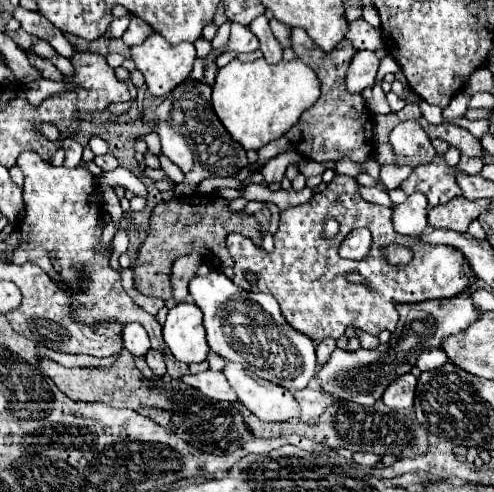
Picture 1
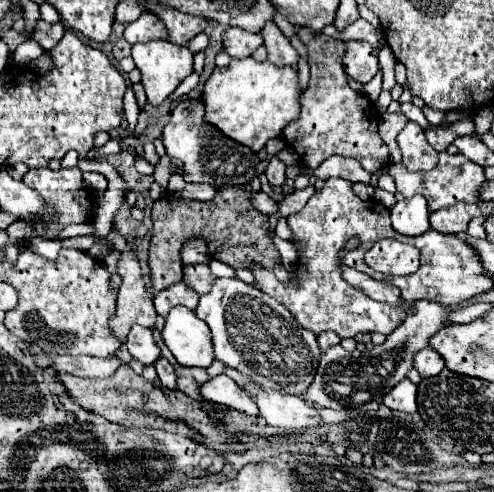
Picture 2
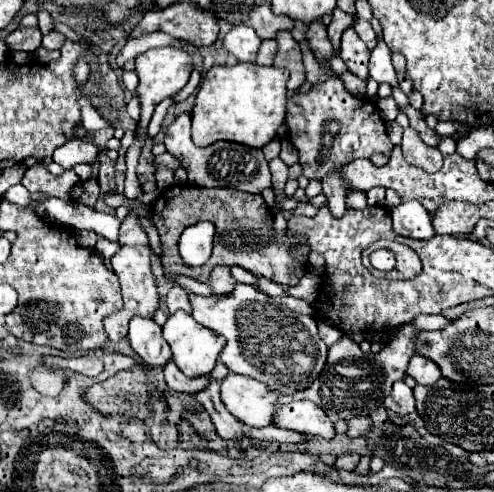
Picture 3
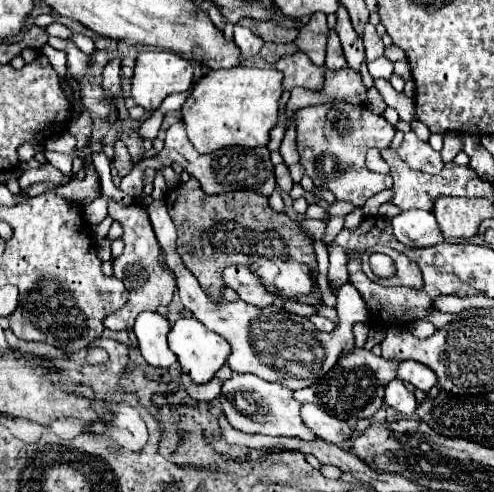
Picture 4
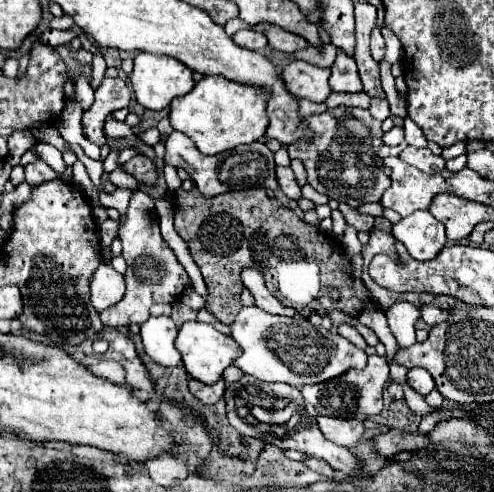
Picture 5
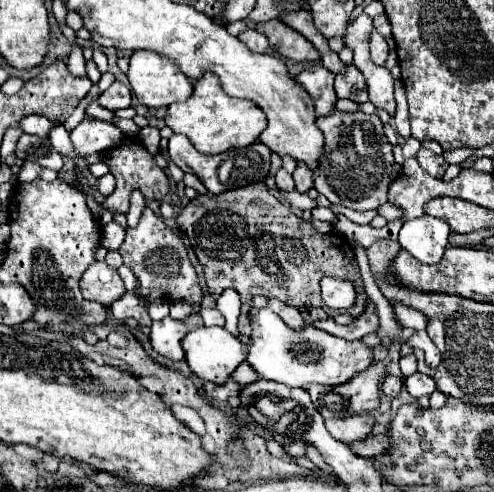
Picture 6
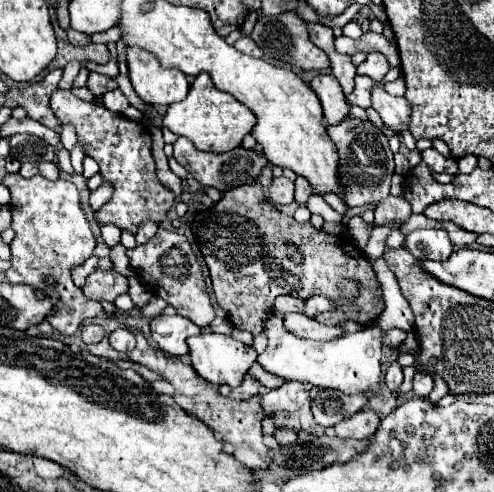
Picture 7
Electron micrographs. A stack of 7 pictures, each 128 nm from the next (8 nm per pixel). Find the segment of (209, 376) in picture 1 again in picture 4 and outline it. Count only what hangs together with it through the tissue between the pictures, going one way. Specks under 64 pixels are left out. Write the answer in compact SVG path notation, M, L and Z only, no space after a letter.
M232 374L230 380L224 382L220 402L224 408L226 420L232 428L246 434L266 434L266 436L284 436L284 438L300 438L300 440L318 440L316 434L304 424L298 410L298 400L294 400L292 390L282 384L266 382L254 374Z

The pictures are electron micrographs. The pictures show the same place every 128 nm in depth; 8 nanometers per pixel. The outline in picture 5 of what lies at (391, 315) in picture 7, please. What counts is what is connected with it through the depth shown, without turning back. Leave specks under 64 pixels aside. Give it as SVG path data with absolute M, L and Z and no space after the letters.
M422 306L420 308L420 318L428 324L428 326L434 326L434 324L440 324L448 318L448 312L444 310L438 310L436 306Z

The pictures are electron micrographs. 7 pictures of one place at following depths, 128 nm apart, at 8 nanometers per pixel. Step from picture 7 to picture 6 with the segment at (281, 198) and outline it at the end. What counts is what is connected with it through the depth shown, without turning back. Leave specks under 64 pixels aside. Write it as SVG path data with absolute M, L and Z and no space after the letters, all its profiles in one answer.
M280 168L280 170L276 172L276 186L278 186L278 190L282 190L282 192L292 192L292 190L294 190L294 180L292 180L292 176L290 176L284 168Z

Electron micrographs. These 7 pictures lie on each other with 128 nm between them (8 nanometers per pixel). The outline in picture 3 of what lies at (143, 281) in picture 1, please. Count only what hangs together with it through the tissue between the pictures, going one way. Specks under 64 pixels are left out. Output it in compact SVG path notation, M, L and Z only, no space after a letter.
M188 184L188 188L170 188L170 194L164 192L152 206L152 222L160 234L164 256L162 266L166 270L166 276L192 276L200 278L200 268L190 268L184 264L184 260L178 254L178 238L180 234L200 222L210 220L216 226L214 236L214 250L212 258L208 260L208 278L214 266L242 266L246 270L252 270L256 276L264 276L276 284L296 286L296 280L306 272L306 262L310 254L310 246L302 244L294 238L294 234L288 230L284 236L276 236L274 232L274 218L268 210L264 198L260 194L248 194L234 188L200 188L194 184Z

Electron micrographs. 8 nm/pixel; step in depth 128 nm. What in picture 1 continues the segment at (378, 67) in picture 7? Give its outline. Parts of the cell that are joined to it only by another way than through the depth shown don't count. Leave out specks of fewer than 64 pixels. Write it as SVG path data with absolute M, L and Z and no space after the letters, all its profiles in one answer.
M354 20L348 24L348 32L346 38L352 42L352 46L356 50L376 50L384 44L382 40L382 32L372 28L366 20Z

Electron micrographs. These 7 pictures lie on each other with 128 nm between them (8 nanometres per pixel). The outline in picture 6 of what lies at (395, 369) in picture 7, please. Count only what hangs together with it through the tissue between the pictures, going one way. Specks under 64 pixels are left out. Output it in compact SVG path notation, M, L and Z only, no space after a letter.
M388 374L388 376L384 378L382 392L384 392L386 396L396 396L396 394L400 392L400 388L402 388L402 378L398 378L398 376L392 376L392 374Z

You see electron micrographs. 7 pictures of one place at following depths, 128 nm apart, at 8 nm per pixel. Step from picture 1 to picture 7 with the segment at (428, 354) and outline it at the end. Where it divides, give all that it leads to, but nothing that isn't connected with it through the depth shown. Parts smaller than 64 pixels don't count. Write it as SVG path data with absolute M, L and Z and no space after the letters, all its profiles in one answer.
M416 372L414 376L414 392L420 396L420 398L426 398L434 388L434 380L430 374L424 374L424 372Z

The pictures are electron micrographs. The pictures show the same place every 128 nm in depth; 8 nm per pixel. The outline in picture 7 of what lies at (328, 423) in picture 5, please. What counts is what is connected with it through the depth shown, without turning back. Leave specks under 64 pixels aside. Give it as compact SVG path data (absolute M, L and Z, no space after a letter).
M360 410L350 418L344 418L334 426L334 434L340 438L370 438L380 424L380 418L372 410Z

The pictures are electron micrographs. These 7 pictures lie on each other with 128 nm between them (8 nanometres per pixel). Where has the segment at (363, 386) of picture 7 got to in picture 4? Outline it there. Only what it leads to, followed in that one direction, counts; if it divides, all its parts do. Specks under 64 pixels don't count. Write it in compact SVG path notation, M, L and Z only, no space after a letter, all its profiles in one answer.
M154 200L152 204L146 206L146 210L150 214L150 222L154 226L156 238L160 242L162 250L166 252L166 264L176 274L176 286L178 286L182 304L208 330L212 330L228 340L228 344L232 346L232 354L228 356L228 366L234 372L256 374L268 382L278 382L292 390L300 390L300 388L312 386L320 380L320 368L322 368L322 372L330 372L342 354L354 350L352 324L358 321L367 321L369 310L358 290L350 282L346 282L336 293L336 308L338 308L340 324L330 334L318 332L308 318L290 314L280 306L252 308L252 304L244 304L244 300L228 302L222 306L212 304L206 298L206 294L202 292L194 274L182 264L182 258L176 252L176 248L172 248L172 244L176 244L176 226L168 216L164 200Z

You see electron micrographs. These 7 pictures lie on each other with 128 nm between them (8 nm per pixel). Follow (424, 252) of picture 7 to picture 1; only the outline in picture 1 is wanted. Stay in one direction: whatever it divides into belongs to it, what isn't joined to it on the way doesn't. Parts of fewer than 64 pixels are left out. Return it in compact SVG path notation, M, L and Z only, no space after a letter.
M412 194L406 198L406 202L394 206L392 210L392 224L398 234L406 236L420 236L424 228L428 226L426 214L428 214L428 200L424 200L424 194Z

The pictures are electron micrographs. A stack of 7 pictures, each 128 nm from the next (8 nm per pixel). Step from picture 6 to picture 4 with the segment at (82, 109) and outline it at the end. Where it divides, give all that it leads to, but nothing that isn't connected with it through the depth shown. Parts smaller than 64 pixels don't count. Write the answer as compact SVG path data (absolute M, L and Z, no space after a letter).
M74 34L74 36L72 36L72 42L74 42L84 54L92 54L92 52L94 52L94 42L92 42L88 36Z

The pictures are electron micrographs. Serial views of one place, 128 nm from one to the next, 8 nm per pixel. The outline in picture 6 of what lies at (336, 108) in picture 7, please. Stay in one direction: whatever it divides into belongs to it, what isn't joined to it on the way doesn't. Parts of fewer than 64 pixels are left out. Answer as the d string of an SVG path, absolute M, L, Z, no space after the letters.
M316 64L316 66L310 66L308 70L304 70L302 74L298 74L296 82L300 82L306 88L306 92L310 92L310 96L314 98L318 116L330 116L334 112L338 96L334 92L334 74L332 72L328 72L324 66Z

